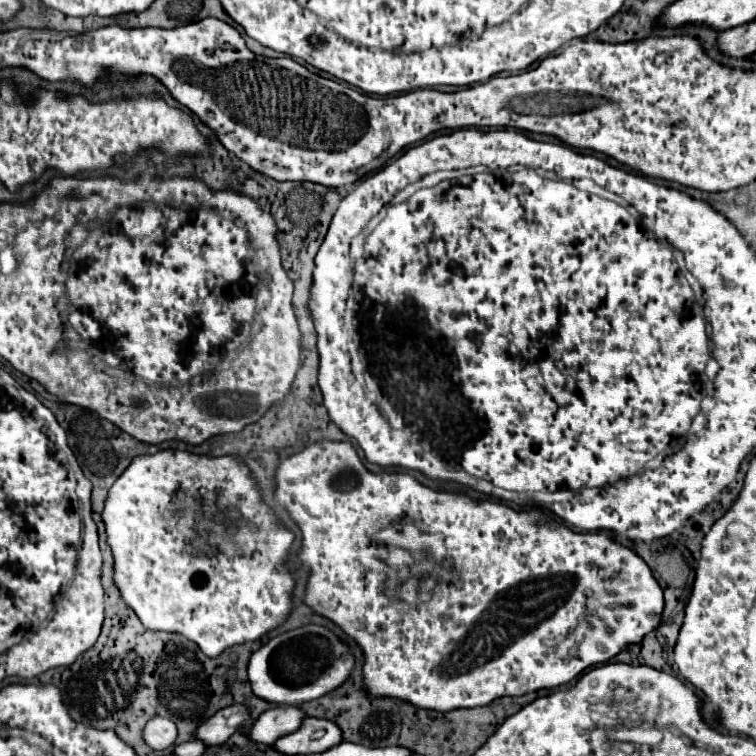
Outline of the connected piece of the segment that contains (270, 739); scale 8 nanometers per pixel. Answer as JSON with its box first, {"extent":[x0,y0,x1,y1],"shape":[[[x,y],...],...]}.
{"extent":[247,705,305,745],"shape":[[[297,705],[275,707],[265,711],[257,721],[253,721],[251,727],[247,727],[247,735],[255,743],[273,745],[279,737],[297,731],[297,725],[301,725],[305,717],[305,711],[301,711],[301,707]]]}

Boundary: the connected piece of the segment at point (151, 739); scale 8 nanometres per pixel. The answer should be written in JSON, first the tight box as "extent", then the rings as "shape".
{"extent":[145,717,177,751],"shape":[[[155,717],[145,725],[145,743],[155,751],[165,751],[175,745],[177,727],[171,719]]]}

